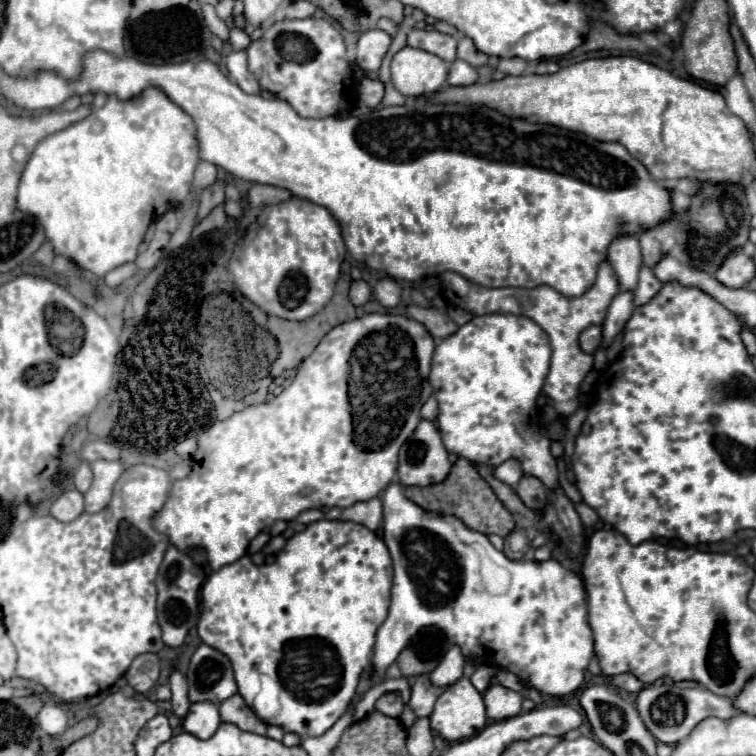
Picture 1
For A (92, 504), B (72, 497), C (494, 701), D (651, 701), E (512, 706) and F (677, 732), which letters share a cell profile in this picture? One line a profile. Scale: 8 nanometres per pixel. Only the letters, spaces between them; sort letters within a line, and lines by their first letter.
A
B
C E
D F

